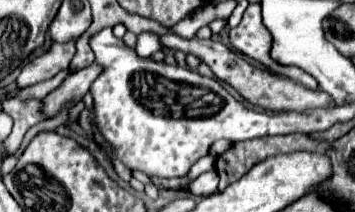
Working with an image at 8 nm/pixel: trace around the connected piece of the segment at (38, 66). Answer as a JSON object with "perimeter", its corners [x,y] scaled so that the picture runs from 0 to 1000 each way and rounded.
{"perimeter":[[[214,184],[186,193],[186,203],[146,193],[141,231],[124,259],[113,259],[113,269],[101,269],[85,297],[68,307],[62,344],[45,373],[51,401],[79,410],[79,401],[146,373],[158,344],[197,316],[197,288],[203,288],[208,250],[214,250]]]}

